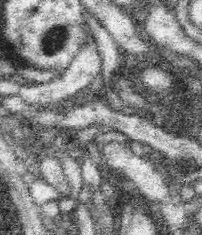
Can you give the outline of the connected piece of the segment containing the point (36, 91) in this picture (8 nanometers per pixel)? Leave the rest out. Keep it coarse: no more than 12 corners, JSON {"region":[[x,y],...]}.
{"region":[[90,26],[63,73],[20,87],[36,106],[70,102],[98,87],[100,58]]}

